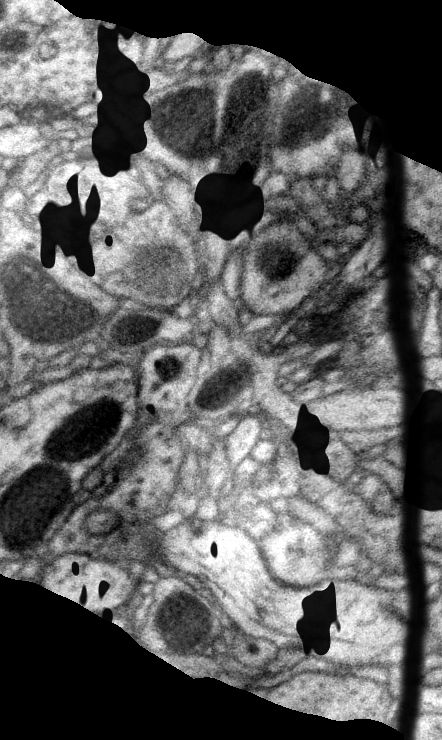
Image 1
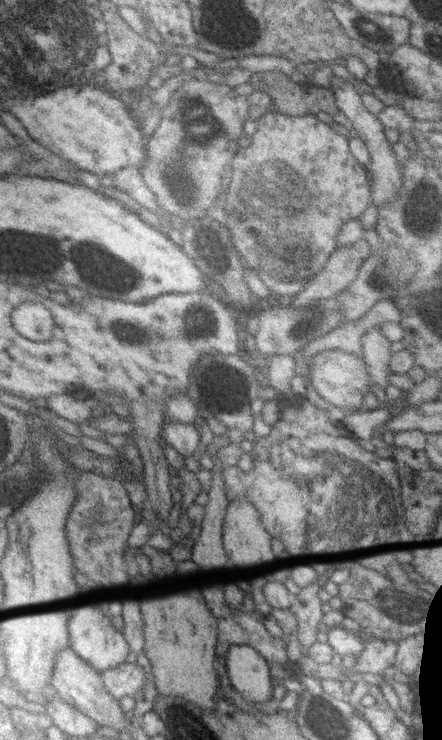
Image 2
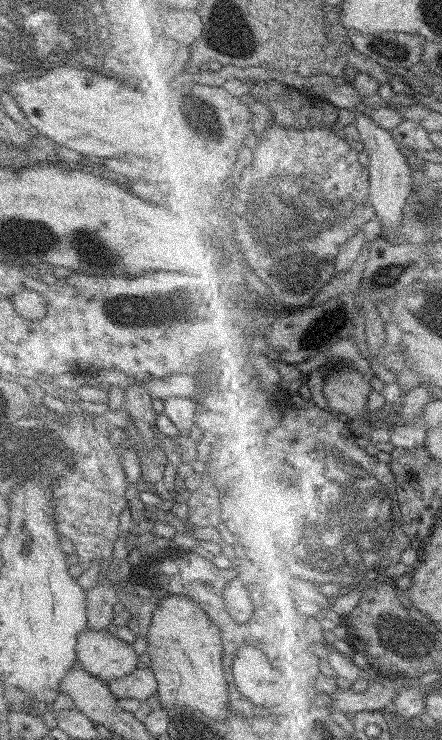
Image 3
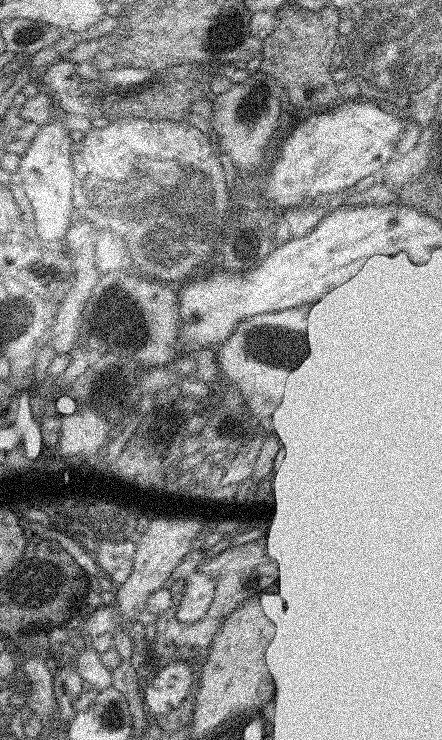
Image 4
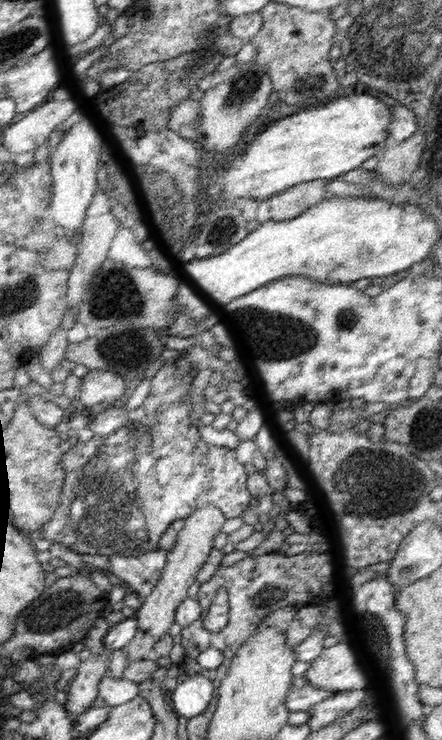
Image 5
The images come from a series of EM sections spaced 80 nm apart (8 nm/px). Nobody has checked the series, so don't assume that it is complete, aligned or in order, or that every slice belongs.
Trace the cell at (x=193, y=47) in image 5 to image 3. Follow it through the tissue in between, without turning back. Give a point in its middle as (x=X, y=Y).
(x=264, y=11)

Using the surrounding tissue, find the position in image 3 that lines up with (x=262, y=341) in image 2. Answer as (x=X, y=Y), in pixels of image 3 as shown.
(x=268, y=351)

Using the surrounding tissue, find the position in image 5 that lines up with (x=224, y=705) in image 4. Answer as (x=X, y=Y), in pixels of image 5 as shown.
(x=243, y=720)

